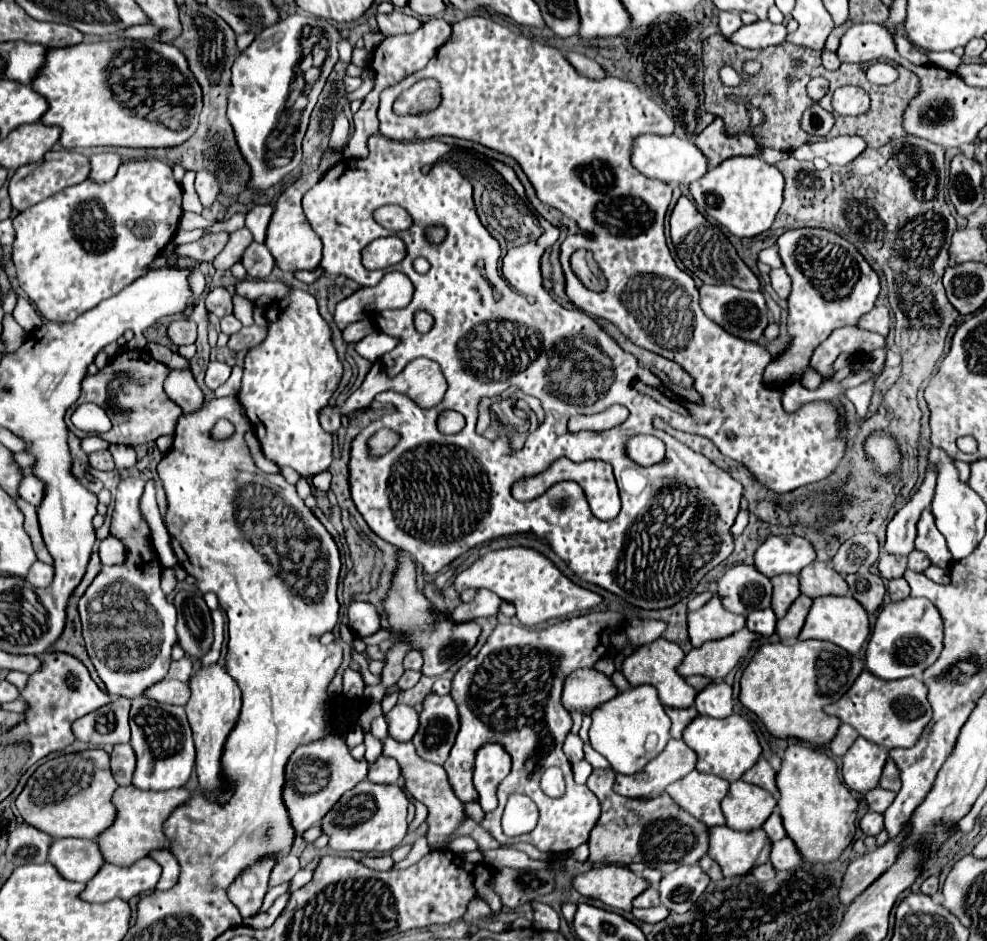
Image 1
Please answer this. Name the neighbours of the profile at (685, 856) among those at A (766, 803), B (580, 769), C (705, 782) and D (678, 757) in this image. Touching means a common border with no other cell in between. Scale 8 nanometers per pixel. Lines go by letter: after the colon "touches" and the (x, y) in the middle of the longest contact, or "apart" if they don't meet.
A: apart
B: touches (588, 776)
C: touches (686, 811)
D: touches (630, 796)

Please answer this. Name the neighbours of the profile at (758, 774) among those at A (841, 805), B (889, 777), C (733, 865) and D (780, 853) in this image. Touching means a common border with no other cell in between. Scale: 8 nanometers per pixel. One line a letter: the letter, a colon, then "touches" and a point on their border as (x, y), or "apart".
A: touches (776, 786)
B: apart
C: apart
D: apart

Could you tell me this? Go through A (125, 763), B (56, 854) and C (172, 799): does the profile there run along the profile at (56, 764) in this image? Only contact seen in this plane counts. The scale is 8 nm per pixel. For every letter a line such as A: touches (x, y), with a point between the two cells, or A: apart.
A: touches (110, 769)
B: touches (74, 837)
C: touches (113, 815)

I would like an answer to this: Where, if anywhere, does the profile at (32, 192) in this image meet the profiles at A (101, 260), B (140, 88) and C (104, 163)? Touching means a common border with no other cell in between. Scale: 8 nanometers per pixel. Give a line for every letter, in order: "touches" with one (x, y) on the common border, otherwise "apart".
A: touches (54, 193)
B: touches (70, 149)
C: touches (89, 166)

